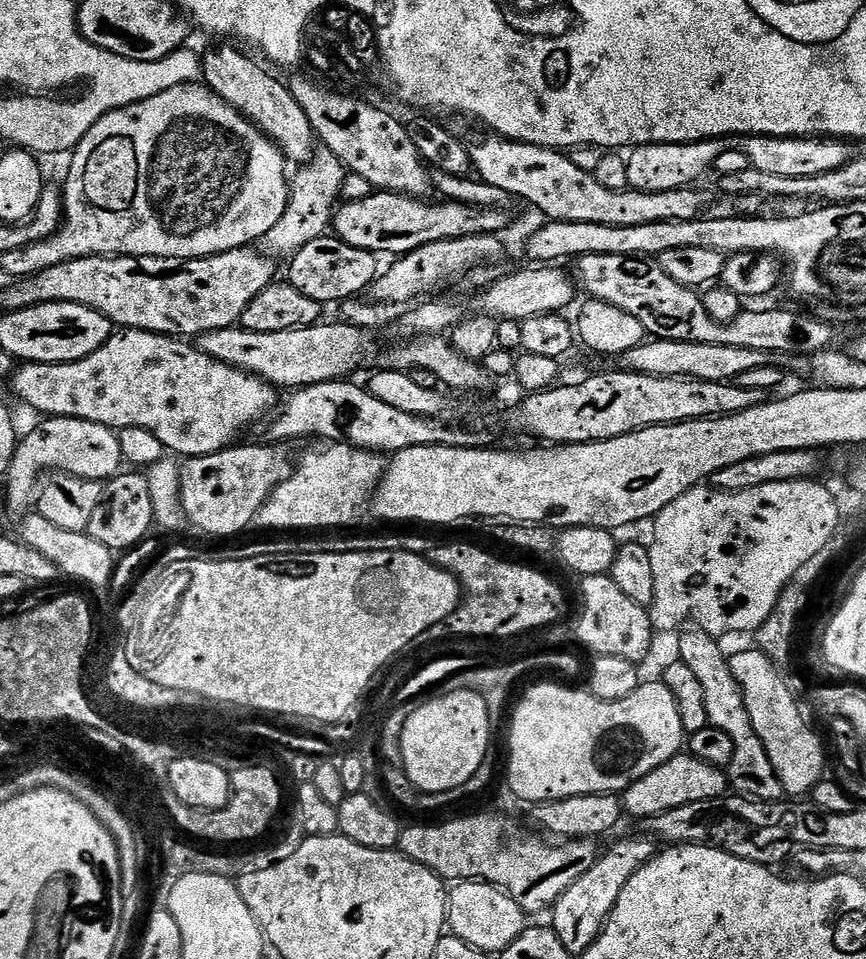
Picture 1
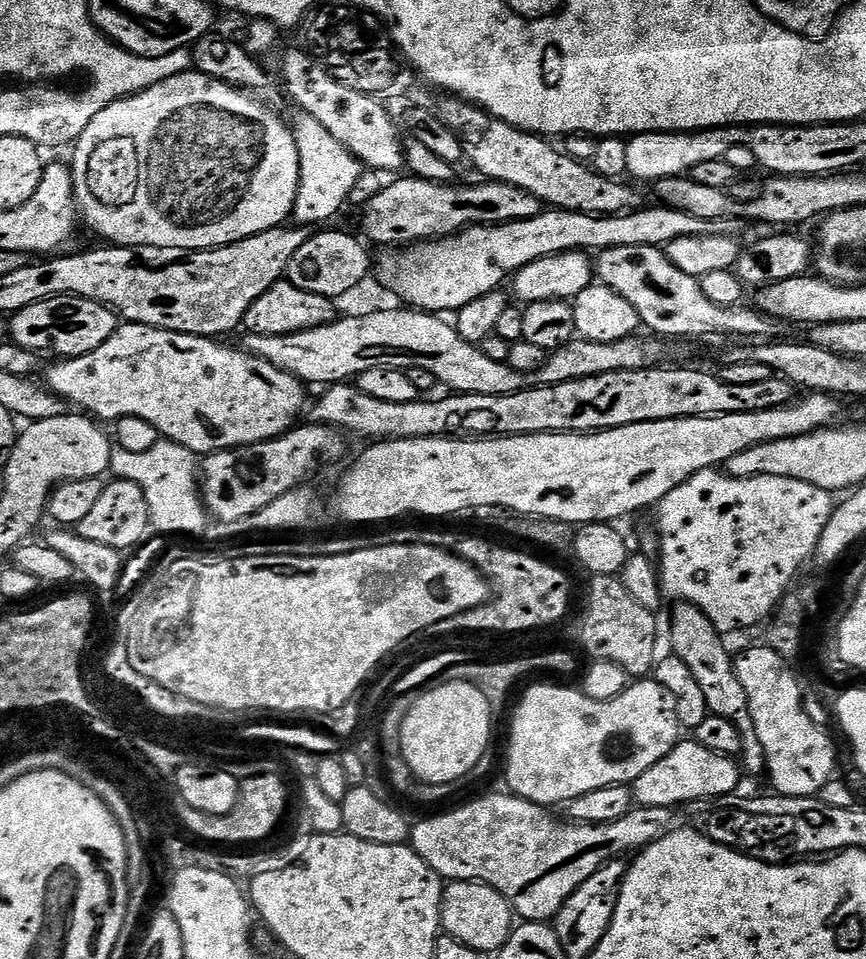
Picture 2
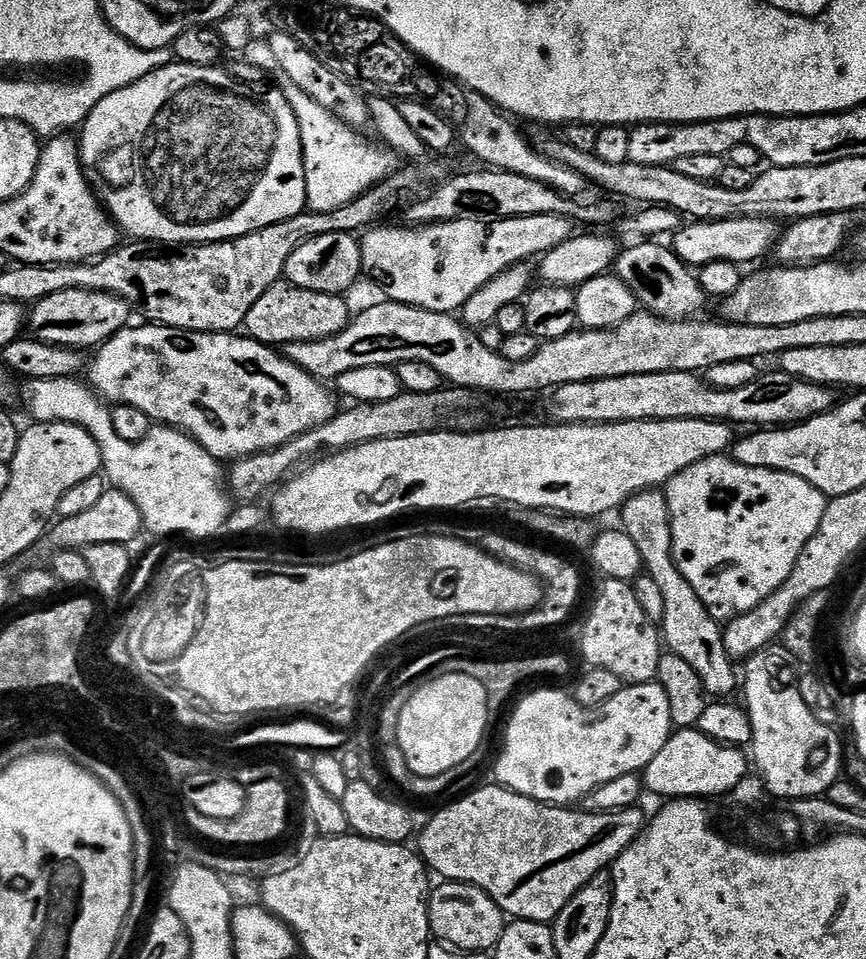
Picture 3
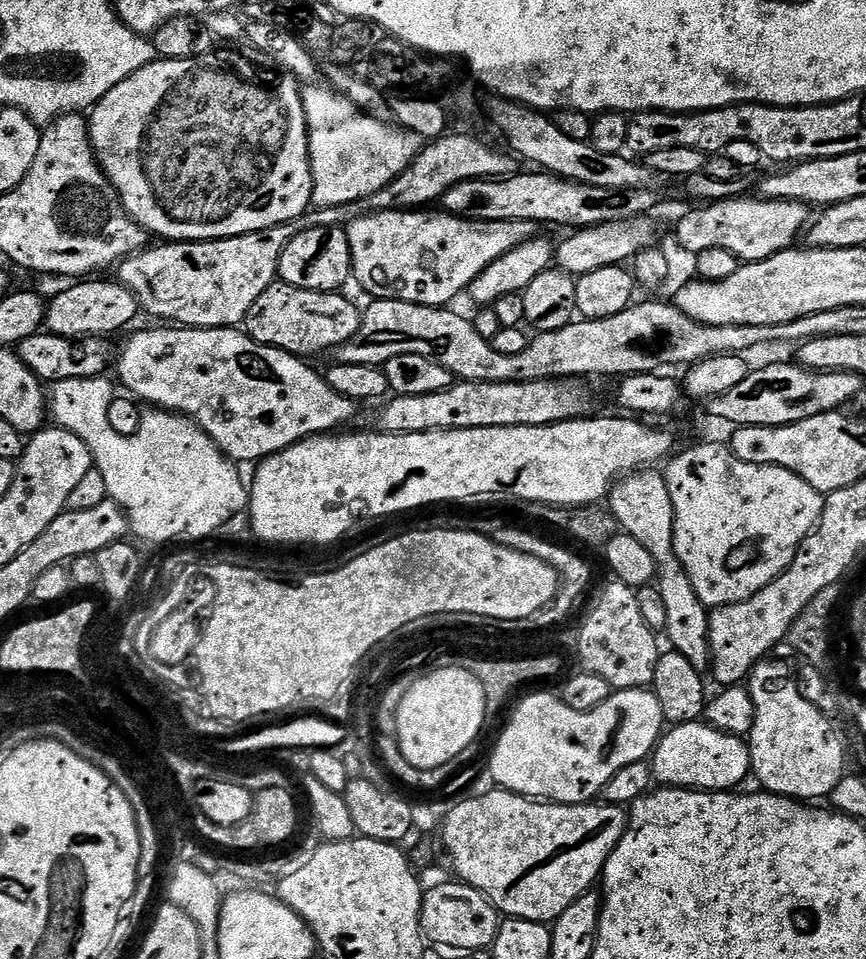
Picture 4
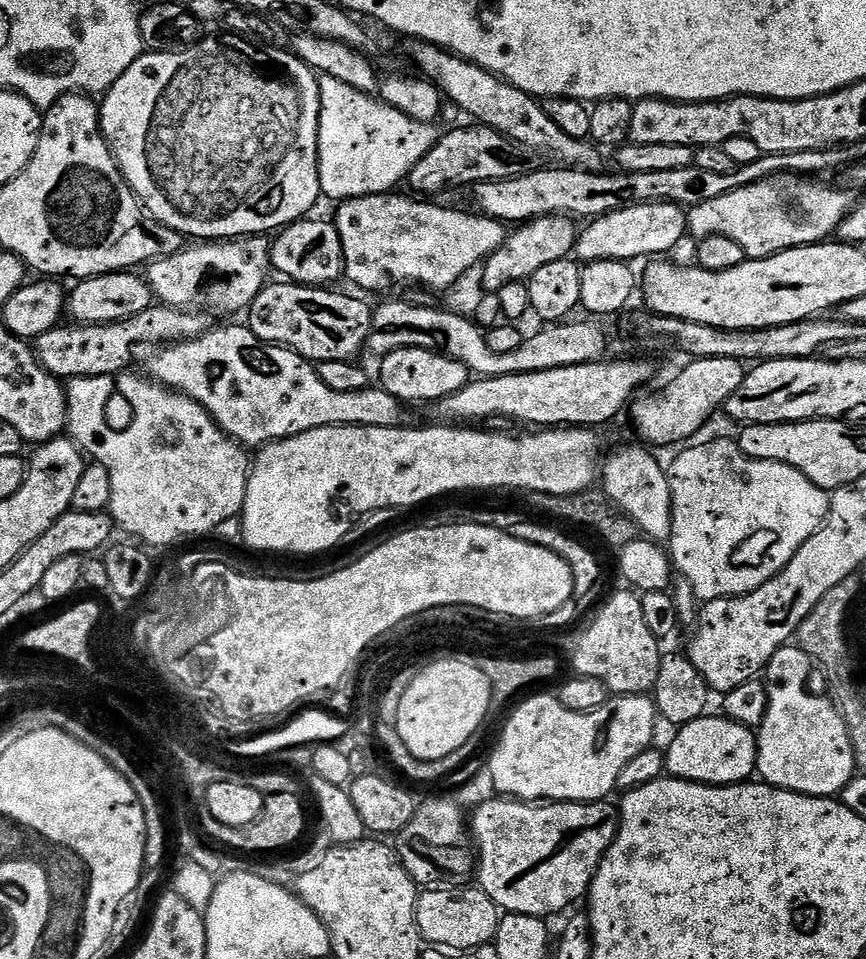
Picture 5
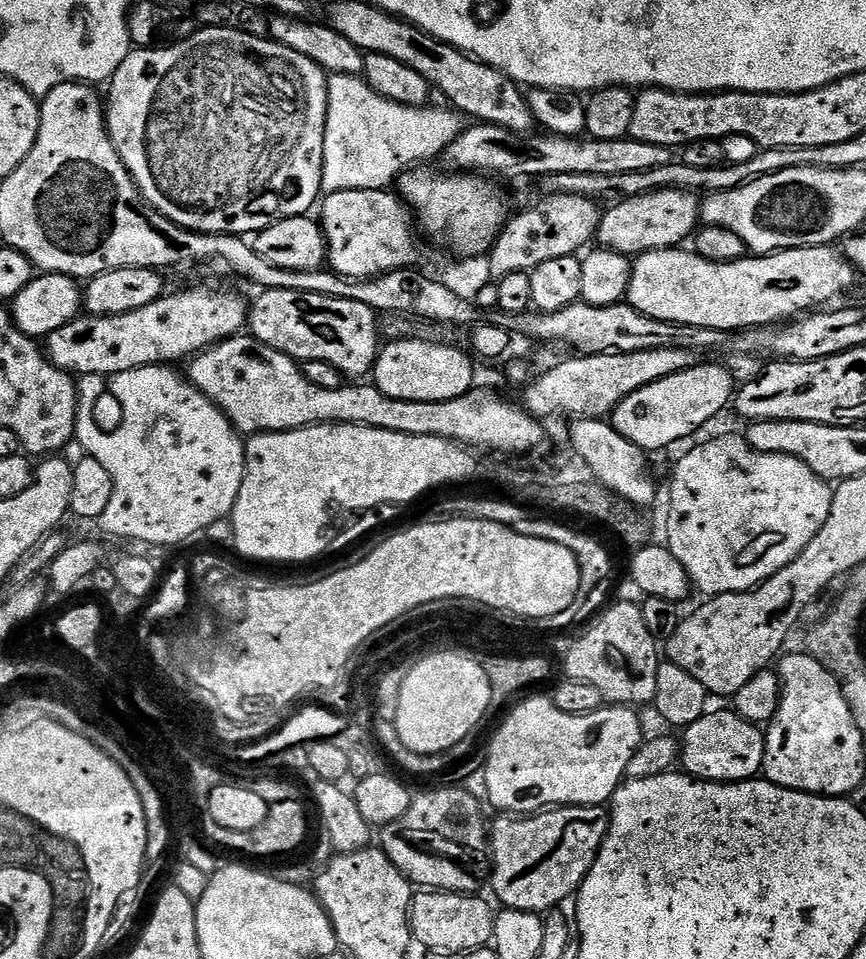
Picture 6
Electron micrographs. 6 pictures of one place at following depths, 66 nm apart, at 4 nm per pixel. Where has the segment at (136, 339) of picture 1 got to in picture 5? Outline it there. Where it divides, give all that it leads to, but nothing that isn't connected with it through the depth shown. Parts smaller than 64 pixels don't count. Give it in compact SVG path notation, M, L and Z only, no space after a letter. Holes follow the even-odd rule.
M243 323L229 328L205 331L193 340L181 340L178 344L160 346L148 360L147 375L157 384L180 392L198 402L212 416L212 421L232 440L241 446L259 450L273 440L285 440L306 430L318 430L326 426L356 426L358 428L394 428L401 423L401 401L394 399L385 388L369 386L341 394L330 390L316 373L313 361L304 359L297 352L282 348L279 344L267 344L258 339Z

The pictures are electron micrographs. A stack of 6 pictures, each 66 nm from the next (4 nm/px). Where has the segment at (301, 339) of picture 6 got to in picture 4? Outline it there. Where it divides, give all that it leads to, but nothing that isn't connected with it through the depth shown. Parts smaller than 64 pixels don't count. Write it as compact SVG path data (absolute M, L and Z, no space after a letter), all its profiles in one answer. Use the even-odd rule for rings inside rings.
M283 282L271 284L250 306L242 325L243 331L259 344L281 348L293 356L312 358L315 352L328 352L340 347L360 328L362 312L340 292L302 290Z

